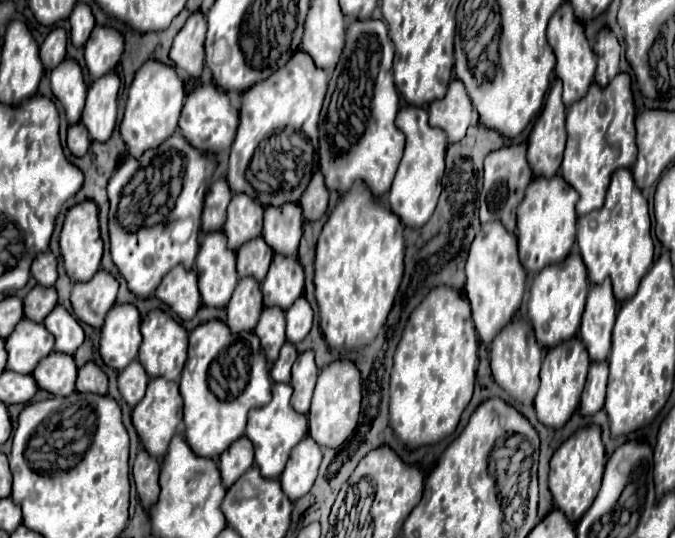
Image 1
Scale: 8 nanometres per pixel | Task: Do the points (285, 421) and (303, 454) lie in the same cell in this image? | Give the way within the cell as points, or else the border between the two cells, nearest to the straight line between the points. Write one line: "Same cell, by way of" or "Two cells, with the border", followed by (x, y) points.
Two cells, with the border (279, 479), (284, 472), (286, 463), (288, 463), (289, 454), (292, 452), (292, 449), (308, 435)

